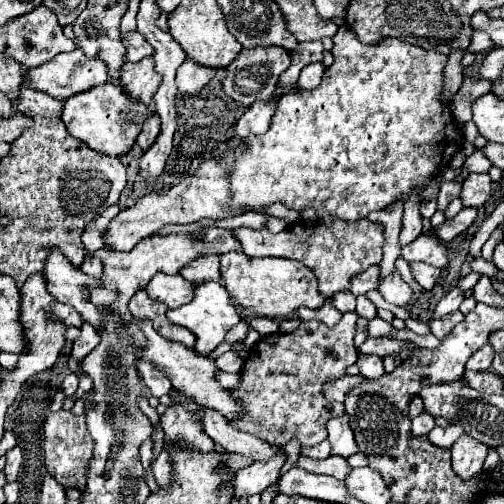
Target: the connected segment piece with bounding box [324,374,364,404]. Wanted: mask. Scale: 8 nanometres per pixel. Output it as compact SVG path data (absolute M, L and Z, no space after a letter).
M356 374L356 376L344 376L340 380L334 380L334 382L326 382L324 386L324 396L328 400L336 400L336 402L342 402L346 400L346 394L350 390L354 390L354 386L360 386L364 382L362 374Z

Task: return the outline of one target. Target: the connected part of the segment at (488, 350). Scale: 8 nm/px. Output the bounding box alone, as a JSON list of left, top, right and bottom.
[466,344,494,370]

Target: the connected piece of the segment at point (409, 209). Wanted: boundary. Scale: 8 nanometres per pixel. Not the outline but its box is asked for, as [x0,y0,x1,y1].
[400,198,422,244]

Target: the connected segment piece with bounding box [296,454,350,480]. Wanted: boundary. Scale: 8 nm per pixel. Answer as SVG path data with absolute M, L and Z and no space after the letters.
M300 454L298 460L296 460L296 466L298 468L304 468L308 472L334 476L338 480L342 480L350 472L350 466L346 464L346 460L344 458L338 458L338 456L328 456L324 460L316 460L316 458L302 458L302 454Z

